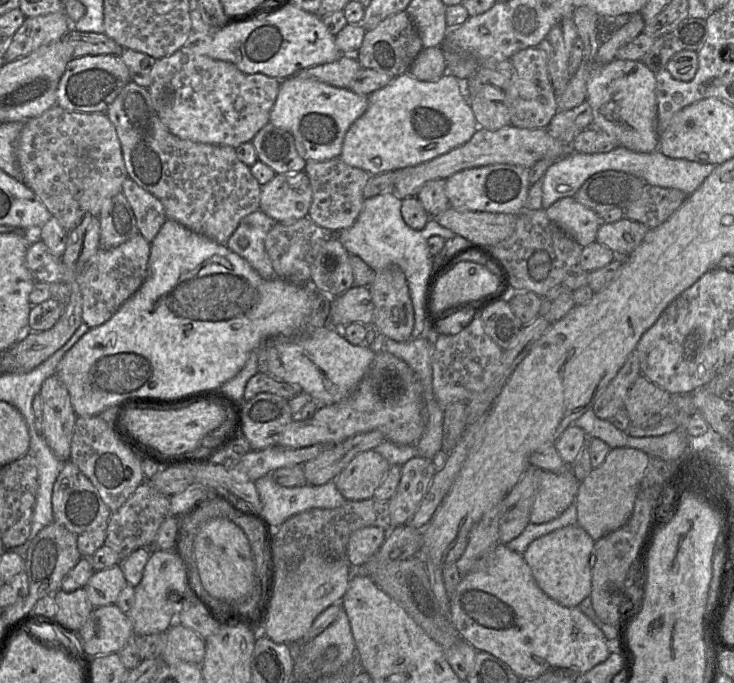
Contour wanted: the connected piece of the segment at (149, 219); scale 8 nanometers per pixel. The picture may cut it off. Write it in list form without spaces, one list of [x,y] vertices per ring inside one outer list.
[[[129,177],[123,182],[122,193],[132,208],[139,233],[151,243],[167,220],[163,204]]]

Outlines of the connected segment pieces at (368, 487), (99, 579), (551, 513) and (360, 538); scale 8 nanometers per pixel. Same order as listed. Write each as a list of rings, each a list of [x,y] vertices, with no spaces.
[[[375,449],[357,454],[334,478],[347,501],[372,498],[390,469],[390,463]]]
[[[121,565],[95,571],[84,589],[92,606],[115,605],[121,591],[127,585]]]
[[[571,469],[560,472],[542,470],[530,522],[542,524],[561,515],[576,500],[579,483]]]
[[[368,526],[354,531],[348,541],[346,560],[355,568],[361,567],[384,543],[389,531]]]

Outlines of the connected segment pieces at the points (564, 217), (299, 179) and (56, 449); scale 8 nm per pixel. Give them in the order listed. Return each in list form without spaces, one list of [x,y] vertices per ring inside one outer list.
[[[564,197],[544,209],[547,217],[561,227],[581,247],[596,242],[601,219],[598,213],[577,202],[574,197]]]
[[[305,171],[275,174],[262,186],[260,206],[277,222],[293,222],[308,216],[312,203],[312,188]]]
[[[56,374],[43,382],[39,394],[43,411],[42,435],[52,452],[61,461],[68,461],[77,418],[70,395]]]

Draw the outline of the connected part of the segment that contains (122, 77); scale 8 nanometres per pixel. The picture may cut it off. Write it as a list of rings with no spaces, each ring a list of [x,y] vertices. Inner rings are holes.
[[[81,56],[72,59],[66,66],[57,88],[57,105],[71,112],[106,114],[109,105],[130,81],[130,72],[120,56]]]

